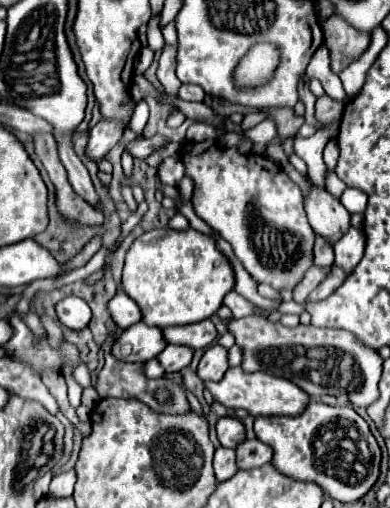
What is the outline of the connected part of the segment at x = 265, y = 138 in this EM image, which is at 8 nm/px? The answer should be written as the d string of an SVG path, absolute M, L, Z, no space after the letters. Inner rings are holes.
M266 119L266 121L262 121L256 127L252 127L252 129L246 131L246 137L254 141L252 153L258 153L258 155L264 155L266 143L272 141L276 135L278 135L278 127L276 127L274 119Z

